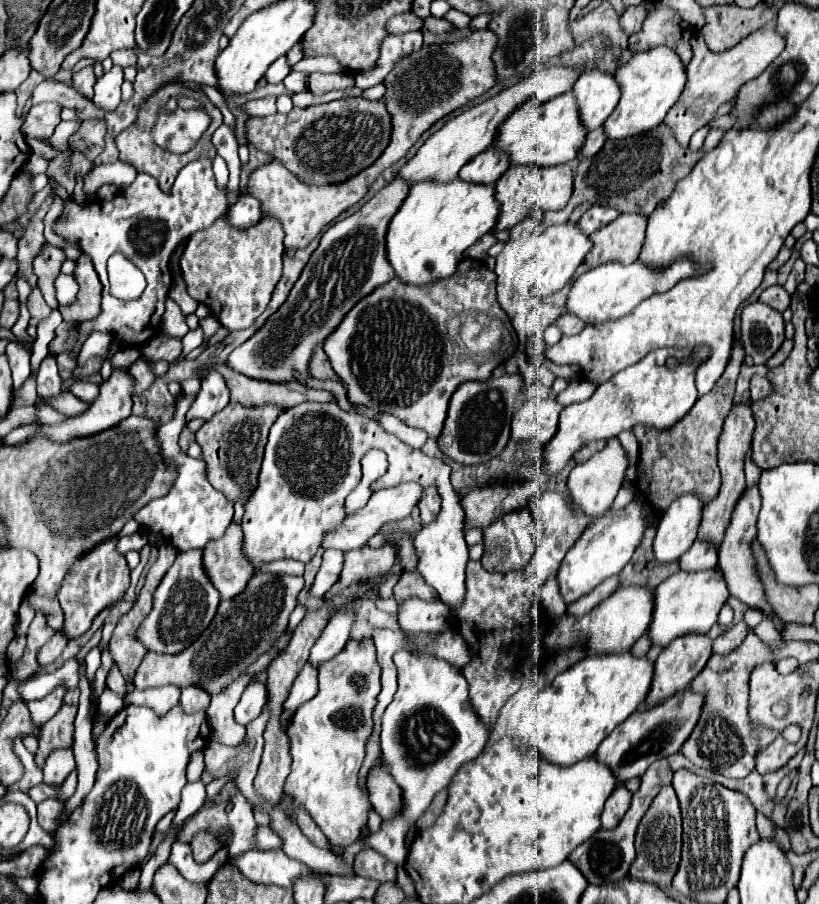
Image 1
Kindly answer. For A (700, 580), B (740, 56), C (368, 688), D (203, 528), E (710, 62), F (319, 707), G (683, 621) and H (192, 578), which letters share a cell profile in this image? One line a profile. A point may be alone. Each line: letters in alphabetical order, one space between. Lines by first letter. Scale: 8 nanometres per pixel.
A G
B E
C F
D
H

